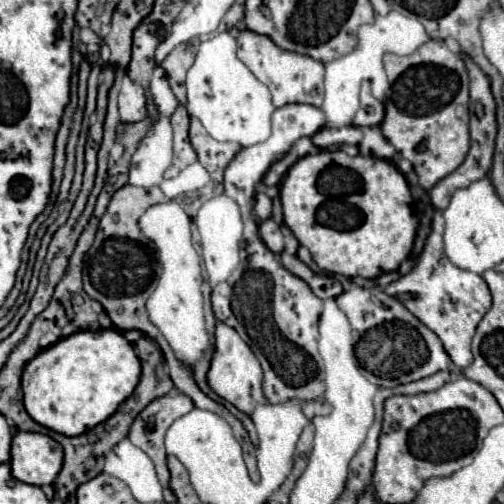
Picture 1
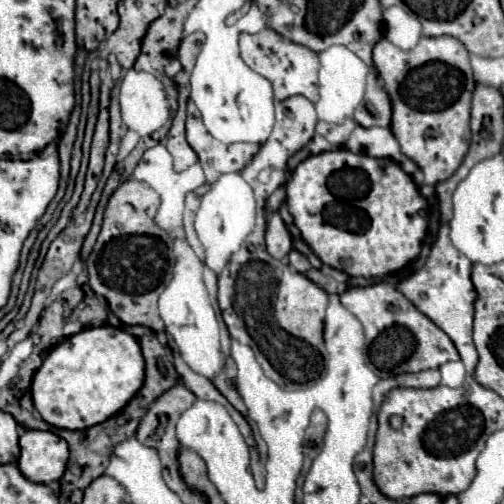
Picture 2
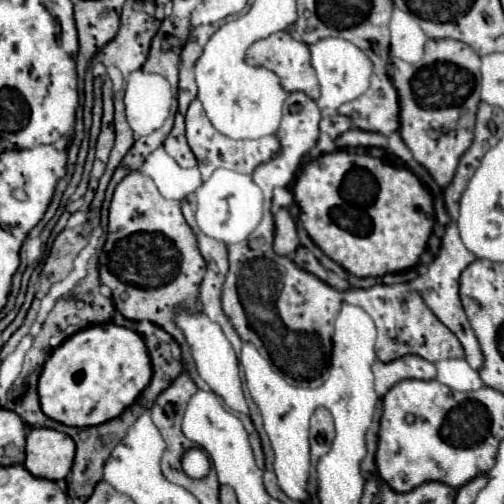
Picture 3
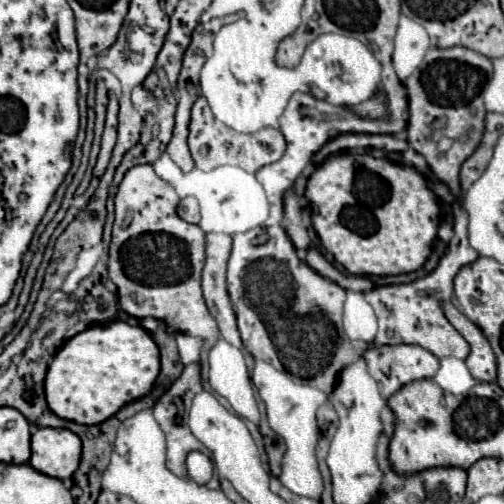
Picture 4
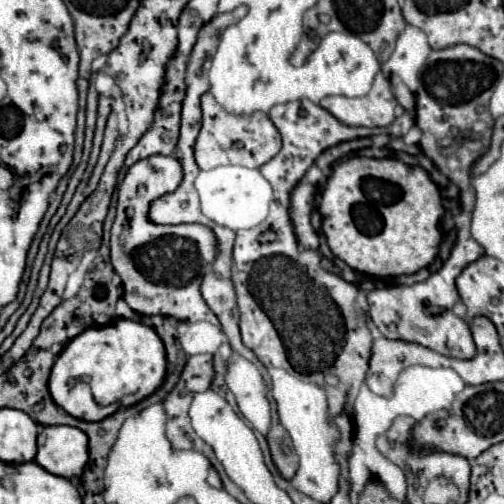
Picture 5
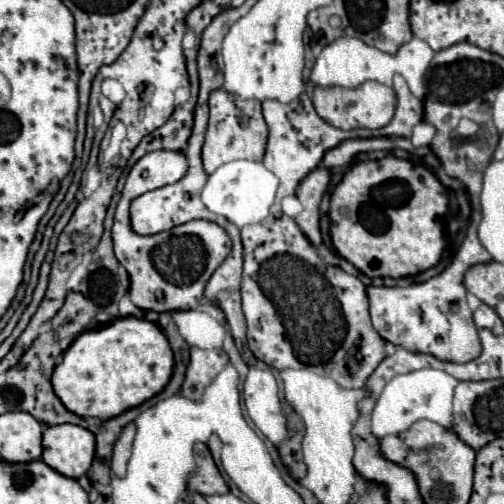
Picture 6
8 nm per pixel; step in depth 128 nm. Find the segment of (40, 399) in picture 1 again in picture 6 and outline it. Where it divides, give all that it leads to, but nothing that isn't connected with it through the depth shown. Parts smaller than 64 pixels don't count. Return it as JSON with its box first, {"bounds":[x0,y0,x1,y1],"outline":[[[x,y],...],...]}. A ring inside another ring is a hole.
{"bounds":[52,318,174,420],"outline":[[[118,318],[112,324],[100,328],[100,330],[86,330],[82,332],[70,348],[64,352],[62,364],[54,368],[52,374],[52,386],[56,396],[62,400],[62,404],[78,414],[78,416],[90,416],[90,418],[100,418],[108,420],[114,418],[130,408],[140,406],[142,402],[150,400],[152,396],[160,394],[164,386],[170,382],[174,370],[174,354],[172,348],[160,330],[158,324],[142,320],[142,318]]]}

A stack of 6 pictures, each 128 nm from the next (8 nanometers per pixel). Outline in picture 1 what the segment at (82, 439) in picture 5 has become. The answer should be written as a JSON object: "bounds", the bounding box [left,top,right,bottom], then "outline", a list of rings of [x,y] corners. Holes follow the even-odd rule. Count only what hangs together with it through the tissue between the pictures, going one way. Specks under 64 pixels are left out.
{"bounds":[12,432,64,484],"outline":[[[18,432],[12,438],[12,476],[26,484],[52,484],[64,460],[62,446],[46,434]]]}

